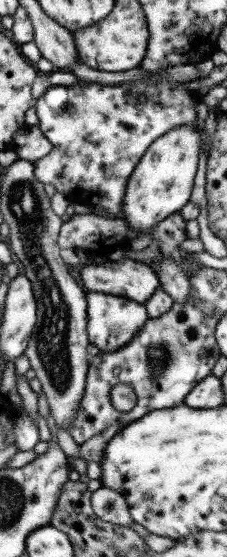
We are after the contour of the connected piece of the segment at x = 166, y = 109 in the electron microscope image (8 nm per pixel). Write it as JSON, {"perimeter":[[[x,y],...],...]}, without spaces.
{"perimeter":[[[173,80],[161,82],[125,82],[123,84],[101,85],[97,82],[77,82],[69,86],[49,86],[35,99],[34,108],[38,118],[37,127],[41,134],[51,143],[51,151],[33,162],[33,175],[41,183],[52,183],[55,191],[63,193],[69,204],[85,205],[89,208],[101,206],[115,215],[121,209],[121,198],[125,194],[127,179],[139,158],[149,145],[165,136],[179,125],[197,125],[197,99],[201,98],[183,86],[184,82]]]}

